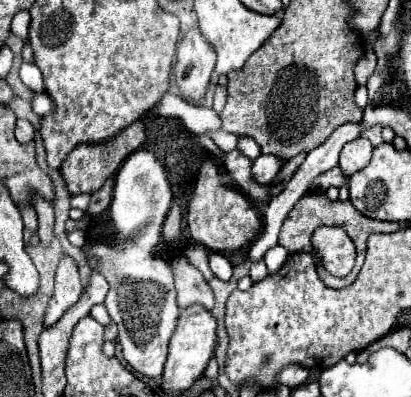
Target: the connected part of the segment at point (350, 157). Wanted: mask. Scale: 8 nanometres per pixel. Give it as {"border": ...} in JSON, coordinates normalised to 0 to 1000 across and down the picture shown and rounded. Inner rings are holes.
{"border":[[[883,343],[878,348],[864,348],[849,363],[839,363],[835,378],[830,378],[830,403],[825,403],[830,428],[844,443],[854,443],[869,428],[888,423],[898,413],[898,403],[903,403],[903,378],[908,378],[903,358],[893,348],[883,348]]]}

